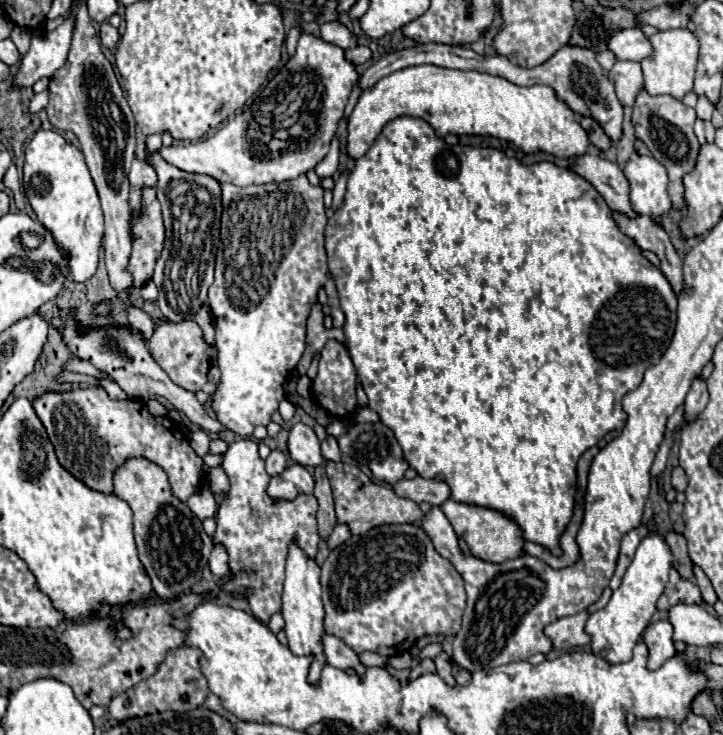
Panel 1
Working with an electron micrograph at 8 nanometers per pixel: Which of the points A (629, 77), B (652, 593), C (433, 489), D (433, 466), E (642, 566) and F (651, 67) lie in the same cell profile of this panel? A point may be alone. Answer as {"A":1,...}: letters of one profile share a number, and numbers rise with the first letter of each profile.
{"A":1,"B":2,"C":3,"D":4,"E":2,"F":5}

